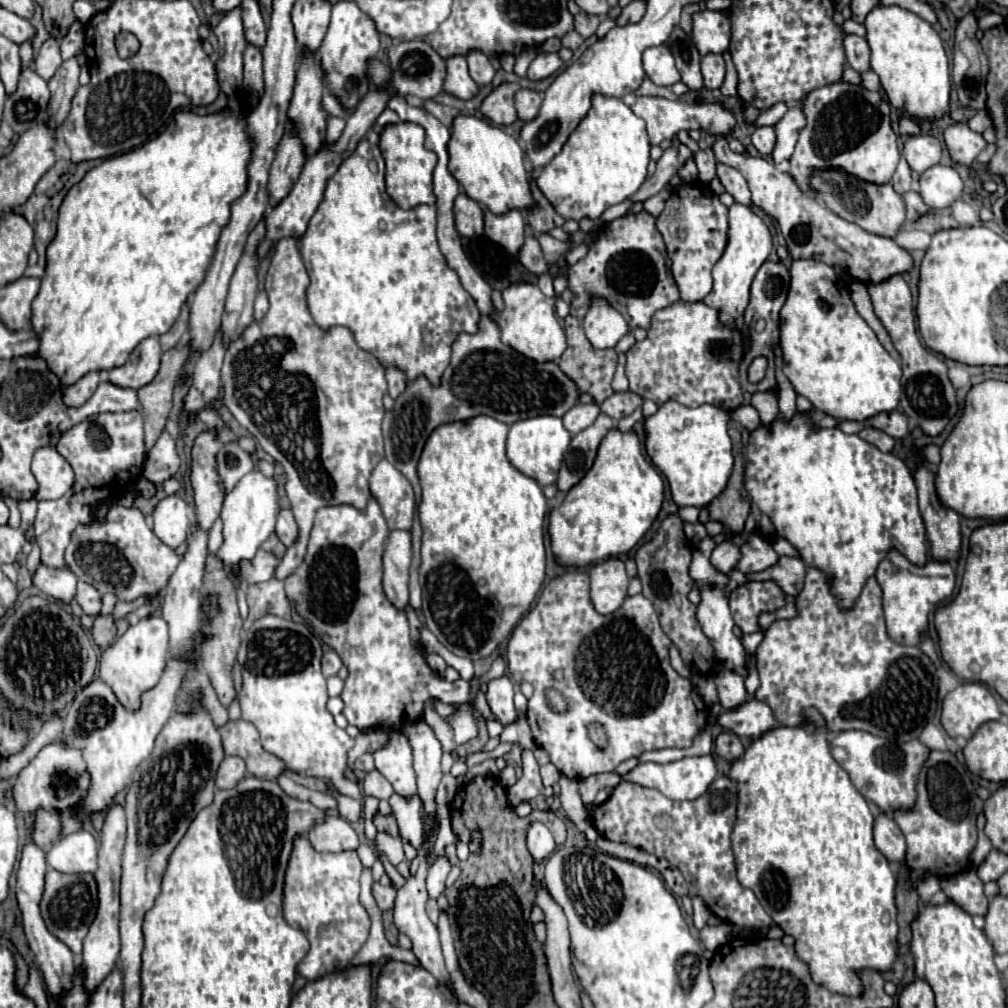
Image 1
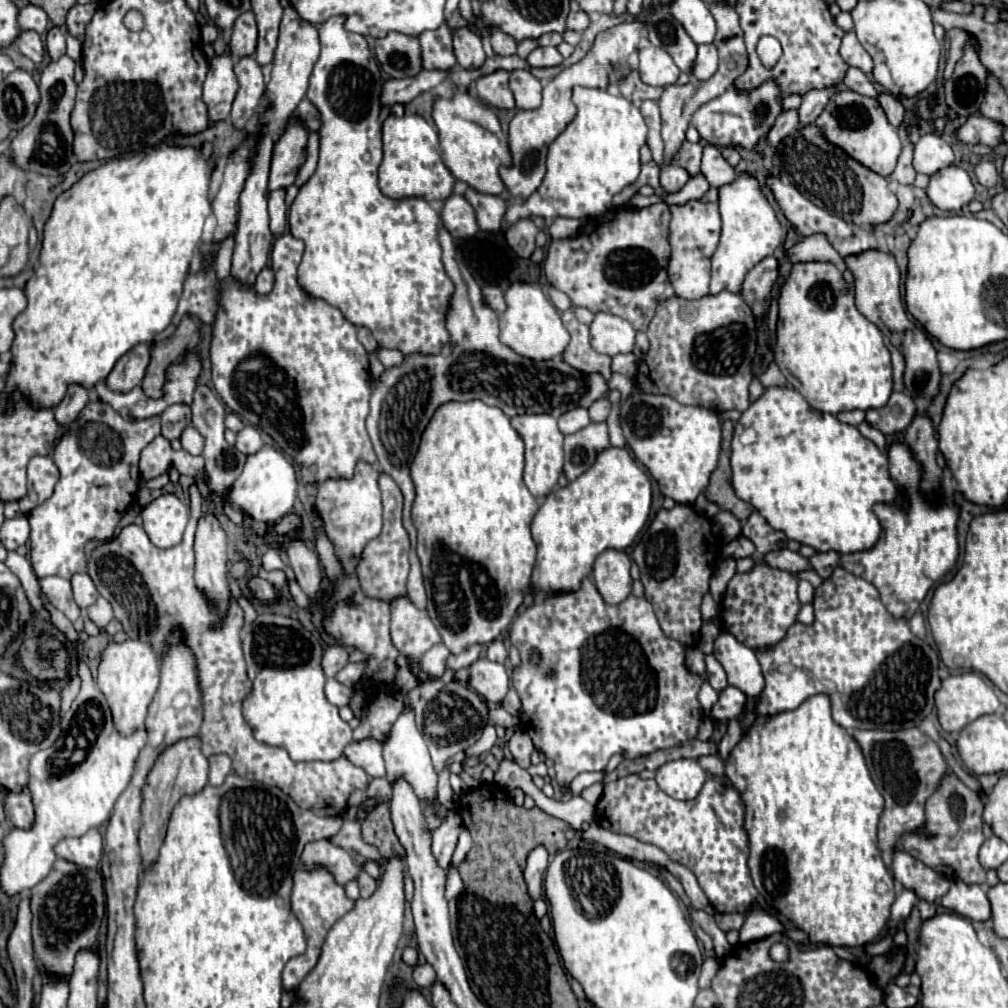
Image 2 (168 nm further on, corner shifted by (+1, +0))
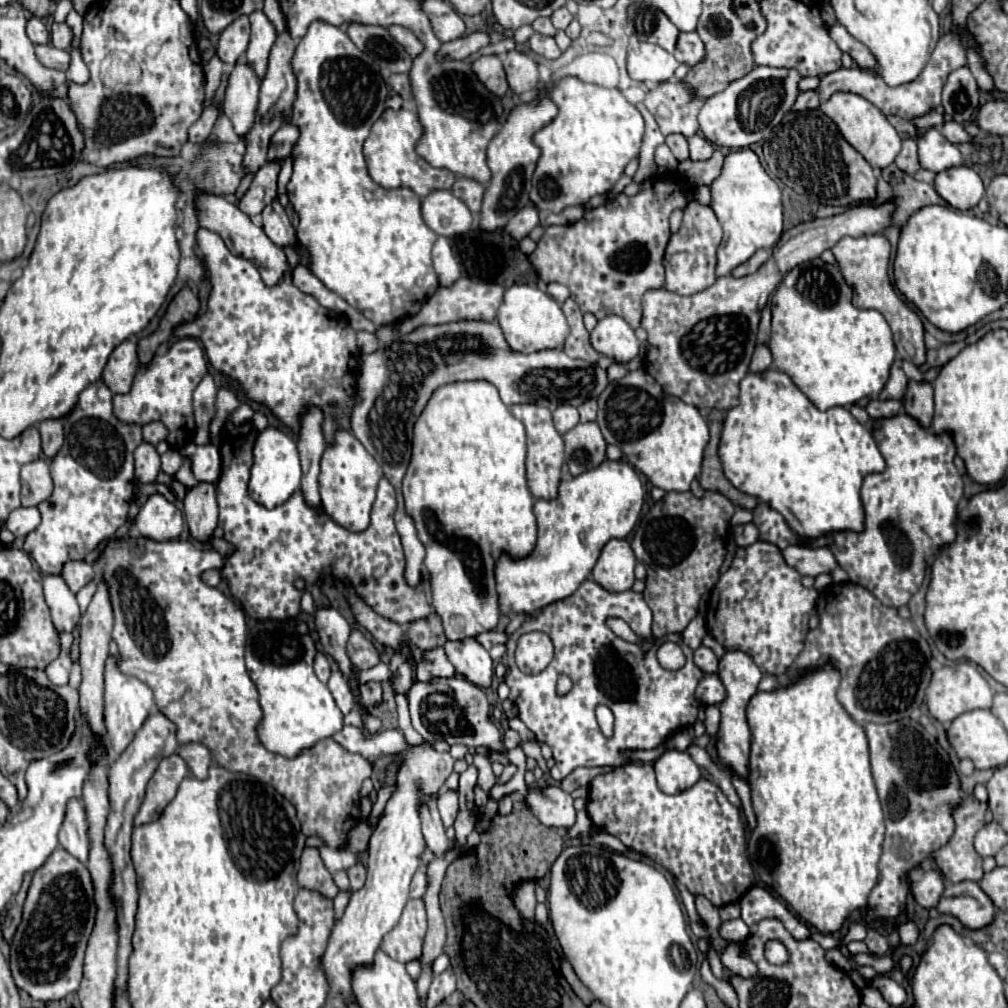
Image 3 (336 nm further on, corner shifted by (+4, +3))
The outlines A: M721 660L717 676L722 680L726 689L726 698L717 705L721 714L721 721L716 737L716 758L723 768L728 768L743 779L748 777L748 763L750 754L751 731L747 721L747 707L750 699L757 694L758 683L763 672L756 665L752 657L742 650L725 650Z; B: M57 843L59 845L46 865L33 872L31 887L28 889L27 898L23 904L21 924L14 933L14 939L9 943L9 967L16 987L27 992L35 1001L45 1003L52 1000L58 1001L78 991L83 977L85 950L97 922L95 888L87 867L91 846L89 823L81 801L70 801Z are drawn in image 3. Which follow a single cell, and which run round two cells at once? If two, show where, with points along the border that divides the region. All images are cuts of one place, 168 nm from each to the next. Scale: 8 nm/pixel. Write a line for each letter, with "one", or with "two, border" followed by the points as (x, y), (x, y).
A: one
B: two, border (59, 845), (77, 859), (86, 863)

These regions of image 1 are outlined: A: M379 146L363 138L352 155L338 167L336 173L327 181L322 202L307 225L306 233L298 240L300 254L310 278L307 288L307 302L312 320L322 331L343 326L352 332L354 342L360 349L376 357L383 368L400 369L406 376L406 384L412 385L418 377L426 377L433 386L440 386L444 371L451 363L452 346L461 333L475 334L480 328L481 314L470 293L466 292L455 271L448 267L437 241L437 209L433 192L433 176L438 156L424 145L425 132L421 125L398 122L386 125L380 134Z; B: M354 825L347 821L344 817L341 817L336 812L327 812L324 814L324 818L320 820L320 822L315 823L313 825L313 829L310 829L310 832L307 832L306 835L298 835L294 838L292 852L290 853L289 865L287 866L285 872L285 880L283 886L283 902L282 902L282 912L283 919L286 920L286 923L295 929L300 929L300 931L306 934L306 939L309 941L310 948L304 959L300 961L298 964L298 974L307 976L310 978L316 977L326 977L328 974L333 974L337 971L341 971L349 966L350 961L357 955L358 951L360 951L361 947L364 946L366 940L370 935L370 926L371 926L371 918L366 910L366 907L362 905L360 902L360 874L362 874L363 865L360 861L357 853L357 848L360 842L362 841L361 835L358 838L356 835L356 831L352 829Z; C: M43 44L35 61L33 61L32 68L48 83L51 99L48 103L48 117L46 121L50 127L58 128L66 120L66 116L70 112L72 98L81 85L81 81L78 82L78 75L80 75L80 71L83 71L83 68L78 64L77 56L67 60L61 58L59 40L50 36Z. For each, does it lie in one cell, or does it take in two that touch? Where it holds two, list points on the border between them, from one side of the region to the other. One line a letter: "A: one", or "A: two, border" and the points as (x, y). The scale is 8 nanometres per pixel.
A: two, border (379, 146), (384, 161), (387, 194), (405, 209), (418, 204), (434, 206)
B: two, border (306, 835), (306, 838), (318, 851), (338, 852), (346, 849), (356, 850)
C: two, border (63, 60), (55, 73), (46, 81)

